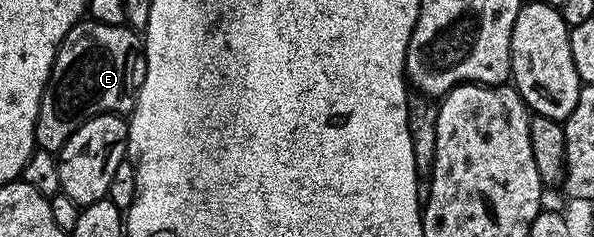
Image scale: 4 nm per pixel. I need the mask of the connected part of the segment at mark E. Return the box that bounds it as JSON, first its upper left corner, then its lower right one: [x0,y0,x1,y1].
[36,17,146,153]

